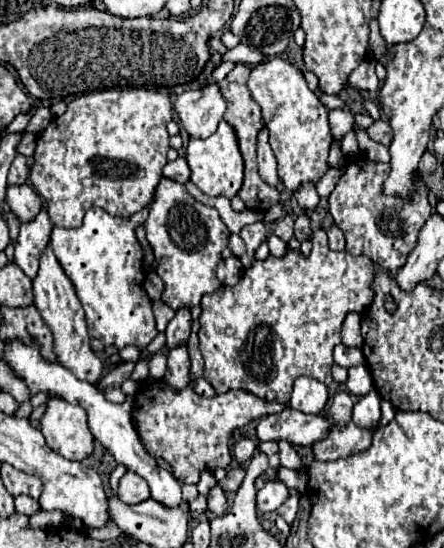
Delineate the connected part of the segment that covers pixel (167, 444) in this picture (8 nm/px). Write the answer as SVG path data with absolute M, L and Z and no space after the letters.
M141 381L139 391L135 395L133 407L133 423L139 431L139 437L145 449L155 455L163 457L171 463L173 473L185 483L197 483L199 473L205 467L217 469L227 467L231 463L229 453L229 437L233 429L251 423L253 419L261 419L269 413L281 413L287 405L281 401L267 401L255 397L247 391L230 390L215 397L199 397L193 391L193 383L187 385L183 391L173 391L167 383L155 381Z

